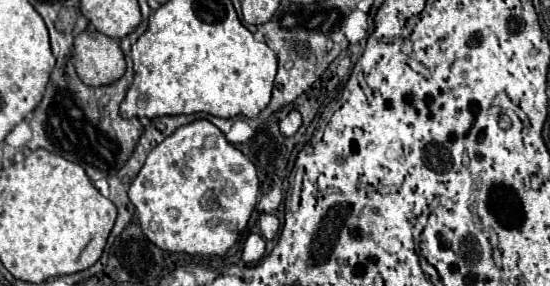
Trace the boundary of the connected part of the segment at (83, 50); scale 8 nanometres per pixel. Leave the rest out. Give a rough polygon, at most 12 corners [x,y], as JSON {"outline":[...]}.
{"outline":[[92,25],[74,39],[86,85],[126,71],[120,43]]}

